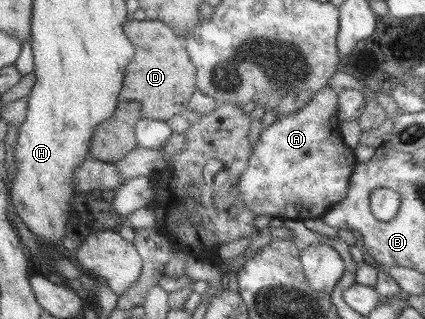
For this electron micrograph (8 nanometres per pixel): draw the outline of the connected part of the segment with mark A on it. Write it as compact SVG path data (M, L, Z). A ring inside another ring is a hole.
M326 85L306 105L276 117L272 124L261 129L260 136L251 146L248 164L238 178L238 197L247 211L256 216L303 221L321 218L334 203L346 197L348 180L356 161L353 148L348 147L339 134L339 122L336 118L337 91Z

